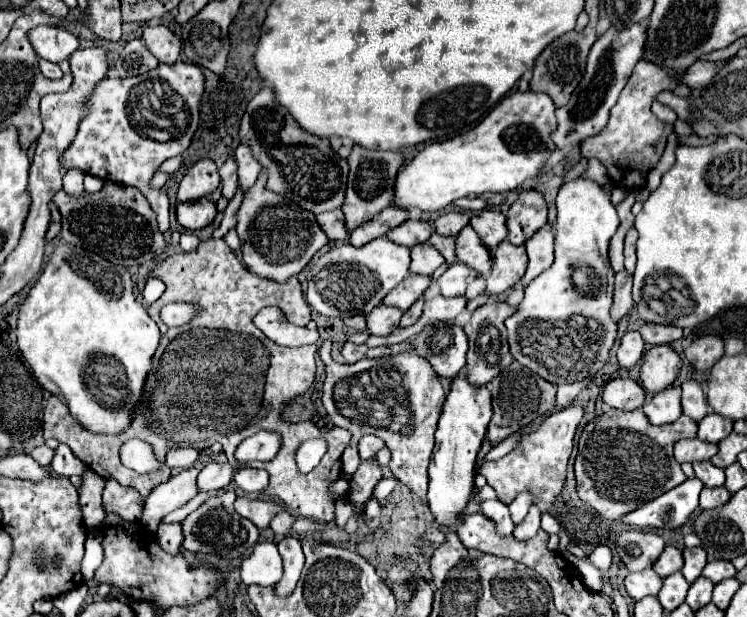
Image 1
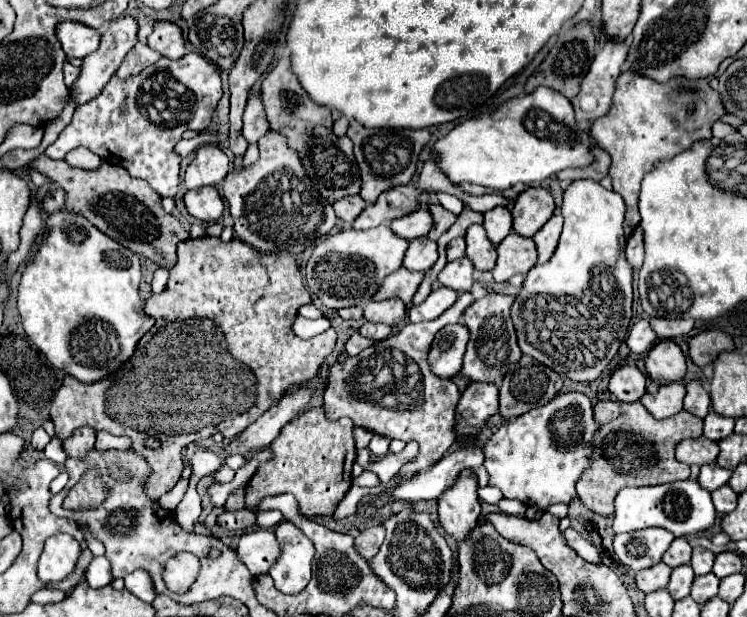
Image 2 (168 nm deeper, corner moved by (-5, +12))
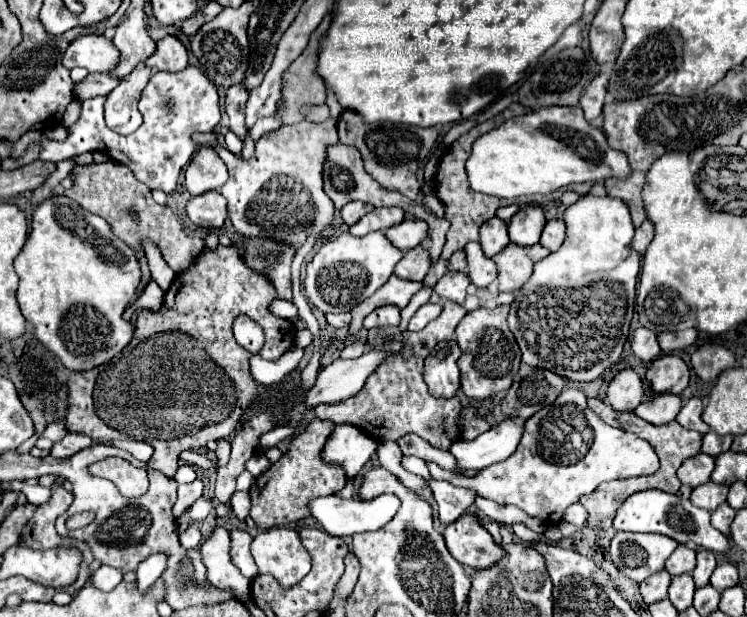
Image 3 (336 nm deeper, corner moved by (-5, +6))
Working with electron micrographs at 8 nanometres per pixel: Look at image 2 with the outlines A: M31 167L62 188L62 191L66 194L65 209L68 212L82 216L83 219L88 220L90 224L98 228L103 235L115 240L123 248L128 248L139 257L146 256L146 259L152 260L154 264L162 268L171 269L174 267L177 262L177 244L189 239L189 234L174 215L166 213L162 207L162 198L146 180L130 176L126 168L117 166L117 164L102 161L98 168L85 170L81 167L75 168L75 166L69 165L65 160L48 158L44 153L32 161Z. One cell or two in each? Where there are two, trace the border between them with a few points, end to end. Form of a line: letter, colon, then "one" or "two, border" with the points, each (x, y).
A: one

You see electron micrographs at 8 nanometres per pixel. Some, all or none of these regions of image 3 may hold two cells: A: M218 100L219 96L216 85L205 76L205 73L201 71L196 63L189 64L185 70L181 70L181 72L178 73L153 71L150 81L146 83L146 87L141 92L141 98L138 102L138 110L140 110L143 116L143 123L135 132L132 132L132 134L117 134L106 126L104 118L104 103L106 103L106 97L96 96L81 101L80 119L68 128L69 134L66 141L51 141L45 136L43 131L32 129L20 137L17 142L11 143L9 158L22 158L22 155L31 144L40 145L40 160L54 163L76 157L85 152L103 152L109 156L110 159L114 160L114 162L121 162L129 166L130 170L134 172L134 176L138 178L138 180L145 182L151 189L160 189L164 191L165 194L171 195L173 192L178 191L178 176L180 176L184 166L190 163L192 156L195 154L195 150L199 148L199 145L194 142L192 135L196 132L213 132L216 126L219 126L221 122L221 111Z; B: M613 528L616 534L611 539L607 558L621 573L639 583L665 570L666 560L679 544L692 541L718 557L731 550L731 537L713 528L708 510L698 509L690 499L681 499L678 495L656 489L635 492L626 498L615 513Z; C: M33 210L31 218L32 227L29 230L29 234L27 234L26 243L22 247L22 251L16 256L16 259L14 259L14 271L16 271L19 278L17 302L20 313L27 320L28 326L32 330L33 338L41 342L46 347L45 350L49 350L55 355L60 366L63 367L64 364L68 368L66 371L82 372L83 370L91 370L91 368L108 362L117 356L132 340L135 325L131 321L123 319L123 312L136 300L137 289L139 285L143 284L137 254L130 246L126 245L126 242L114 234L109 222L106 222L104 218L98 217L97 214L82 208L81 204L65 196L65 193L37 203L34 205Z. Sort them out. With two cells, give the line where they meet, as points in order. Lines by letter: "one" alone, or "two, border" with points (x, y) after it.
A: one
B: two, border (616, 531), (663, 533), (679, 543)
C: one

